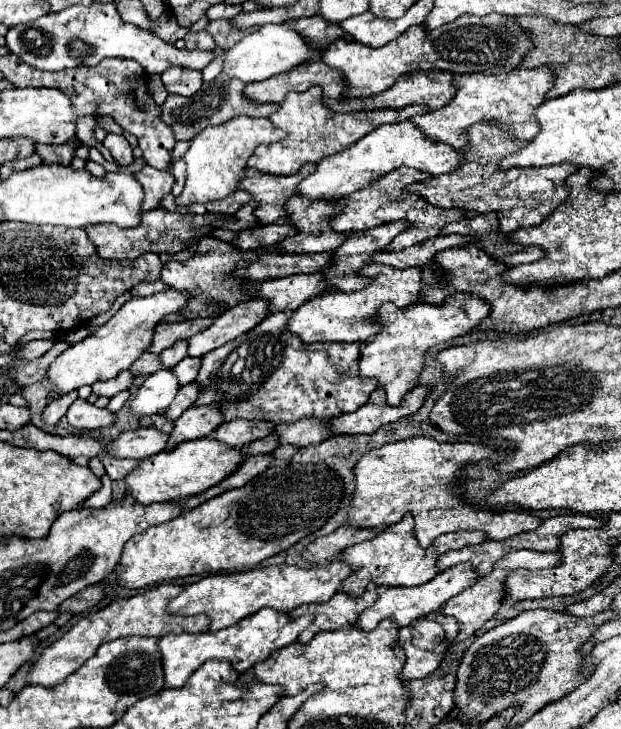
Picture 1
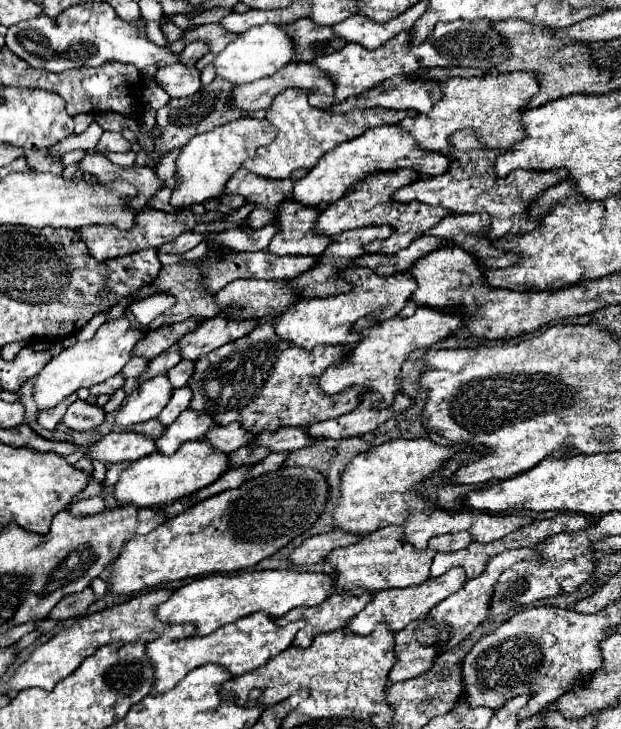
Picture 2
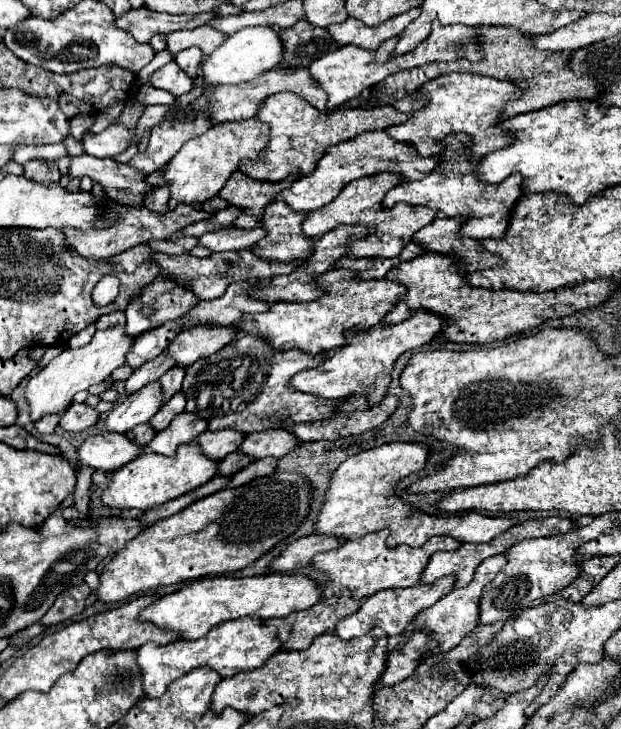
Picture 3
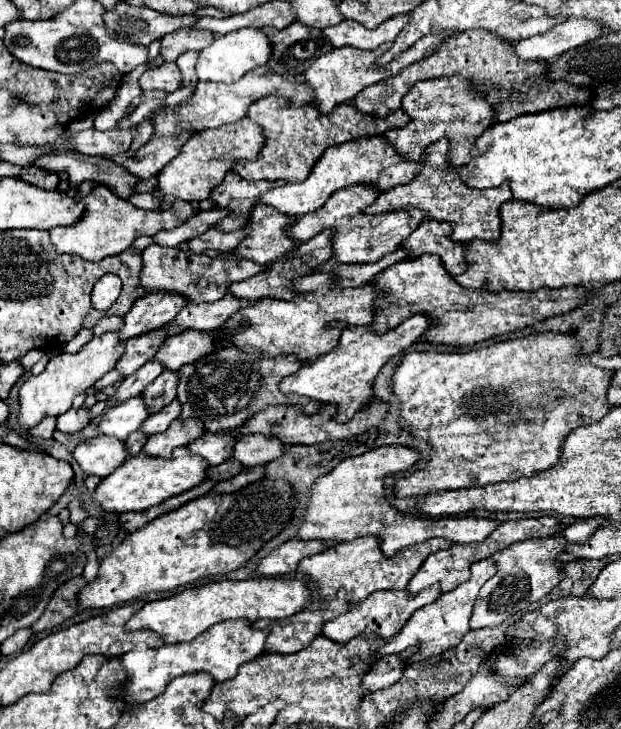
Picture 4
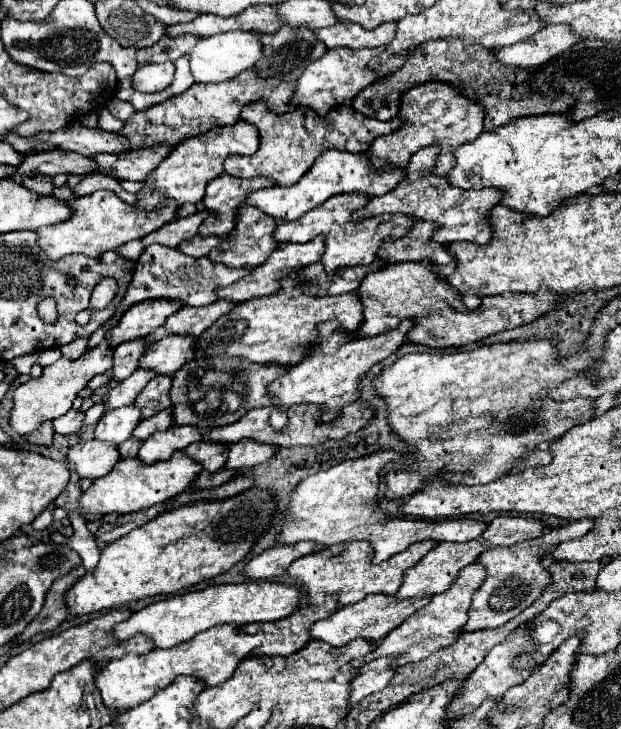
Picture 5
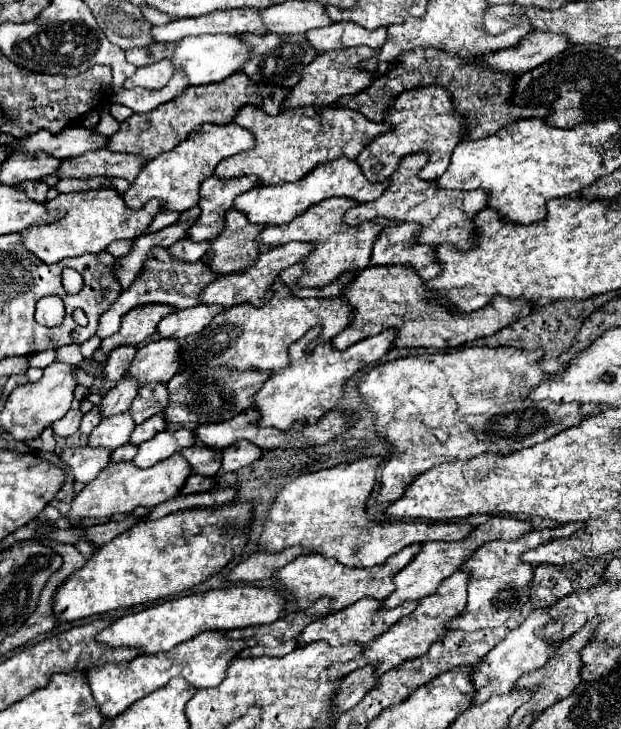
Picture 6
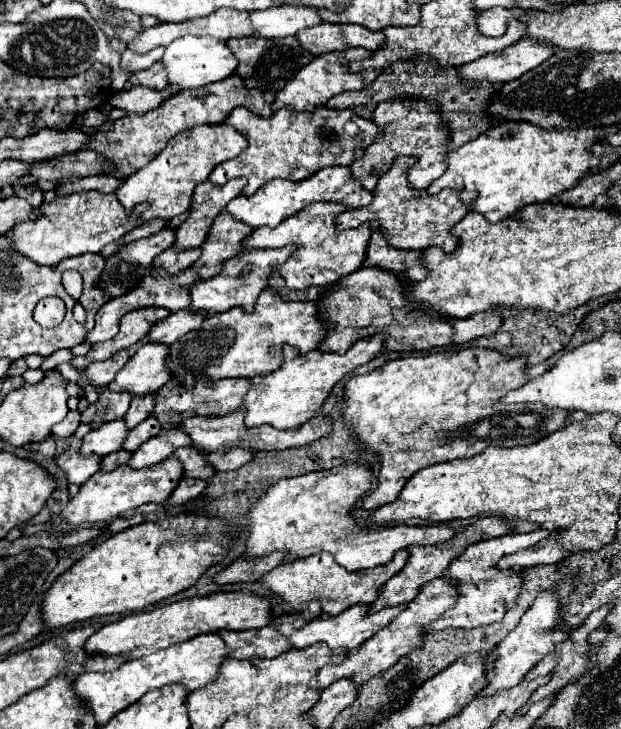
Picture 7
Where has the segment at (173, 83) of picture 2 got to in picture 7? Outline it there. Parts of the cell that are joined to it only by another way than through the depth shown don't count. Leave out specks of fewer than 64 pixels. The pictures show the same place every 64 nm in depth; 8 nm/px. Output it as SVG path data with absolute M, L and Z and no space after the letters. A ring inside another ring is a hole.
M156 62L152 68L148 70L140 70L140 72L132 72L126 88L130 86L148 86L152 90L164 90L168 84L168 76L166 76L166 68L162 62Z

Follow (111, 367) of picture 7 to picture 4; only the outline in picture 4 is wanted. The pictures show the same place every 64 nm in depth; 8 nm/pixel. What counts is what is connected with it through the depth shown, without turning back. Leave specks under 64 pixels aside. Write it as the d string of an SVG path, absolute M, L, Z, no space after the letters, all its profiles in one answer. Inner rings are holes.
M158 328L152 330L148 334L130 338L126 342L126 352L124 356L118 360L116 368L124 374L130 376L132 372L136 372L142 364L146 364L148 360L154 358L154 354L158 352L158 348L164 344L164 340L168 338L168 330L166 328Z

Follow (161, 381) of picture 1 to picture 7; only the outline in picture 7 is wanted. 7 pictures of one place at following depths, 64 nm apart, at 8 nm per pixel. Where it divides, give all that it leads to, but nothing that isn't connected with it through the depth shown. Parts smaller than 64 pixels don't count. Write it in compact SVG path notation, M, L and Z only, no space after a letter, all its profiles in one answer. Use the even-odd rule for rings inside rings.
M124 418L112 420L108 424L100 424L96 430L92 430L90 434L84 436L82 452L84 454L100 454L100 456L118 452L124 444L128 432L130 430L128 430Z

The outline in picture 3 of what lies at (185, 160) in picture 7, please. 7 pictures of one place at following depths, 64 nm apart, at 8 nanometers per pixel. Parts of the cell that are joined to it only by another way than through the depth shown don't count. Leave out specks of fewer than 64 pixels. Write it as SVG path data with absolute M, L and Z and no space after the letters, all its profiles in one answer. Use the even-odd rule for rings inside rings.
M248 118L240 122L224 122L212 126L202 136L188 140L180 152L168 164L168 188L170 188L170 208L182 204L202 204L220 194L228 176L238 168L238 164L246 158L254 158L260 154L262 148L268 146L270 128L268 124L262 126L258 118Z

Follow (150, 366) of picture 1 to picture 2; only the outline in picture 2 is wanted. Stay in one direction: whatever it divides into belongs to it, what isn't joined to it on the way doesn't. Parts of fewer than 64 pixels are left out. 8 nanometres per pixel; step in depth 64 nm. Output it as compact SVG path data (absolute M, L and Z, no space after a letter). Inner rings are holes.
M132 358L132 360L124 366L122 374L124 374L124 378L126 378L126 380L136 378L140 372L144 372L144 370L148 368L148 364L150 364L150 360L146 360L146 358Z

